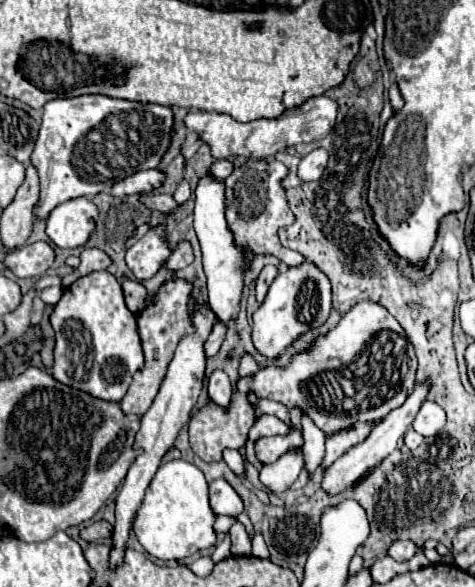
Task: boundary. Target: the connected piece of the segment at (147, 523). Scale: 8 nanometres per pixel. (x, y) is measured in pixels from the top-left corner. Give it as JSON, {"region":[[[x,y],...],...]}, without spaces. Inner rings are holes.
{"region":[[[174,459],[160,465],[146,489],[146,497],[136,515],[134,533],[152,557],[178,561],[216,545],[214,519],[216,515],[208,501],[208,483],[204,473],[184,459]]]}

